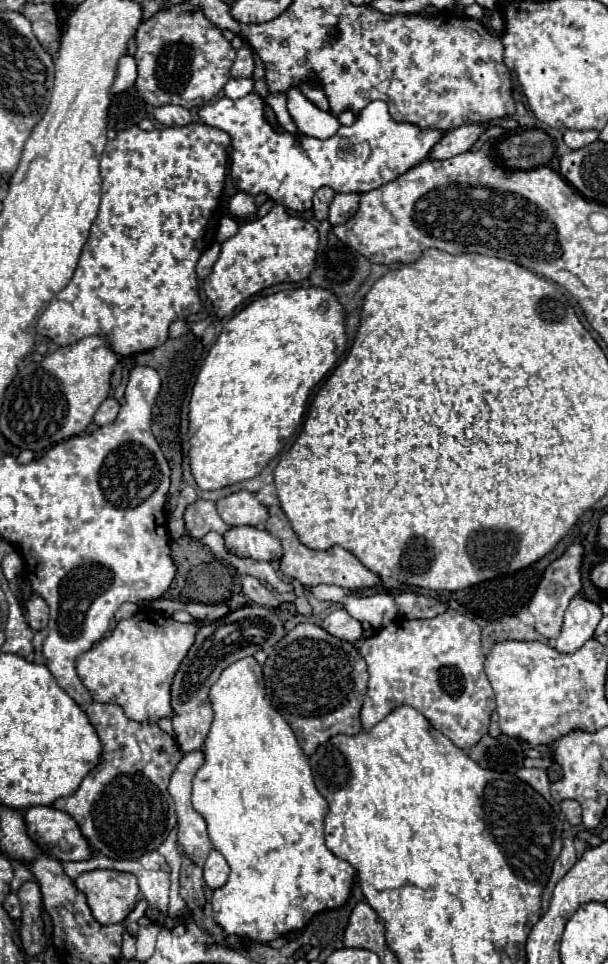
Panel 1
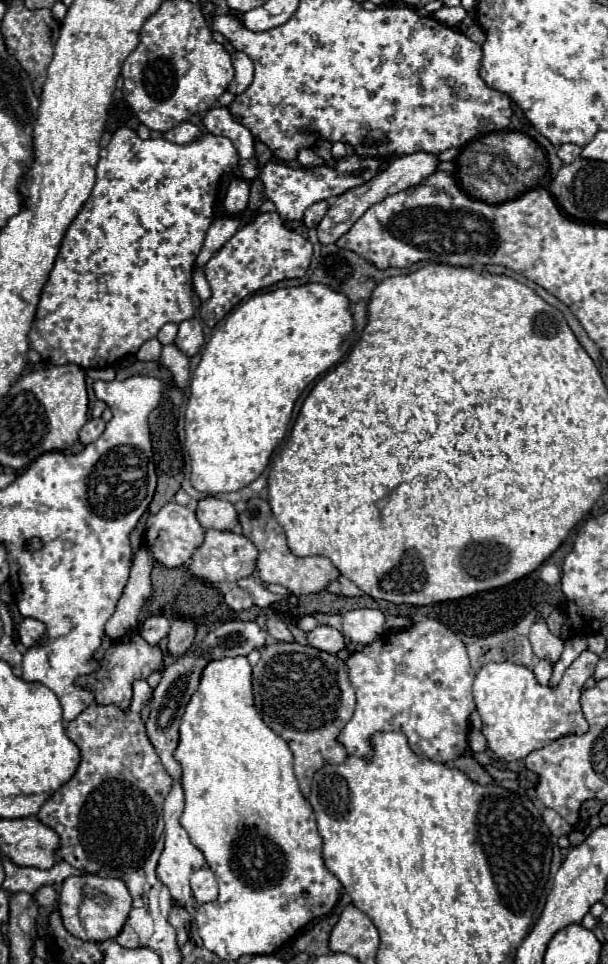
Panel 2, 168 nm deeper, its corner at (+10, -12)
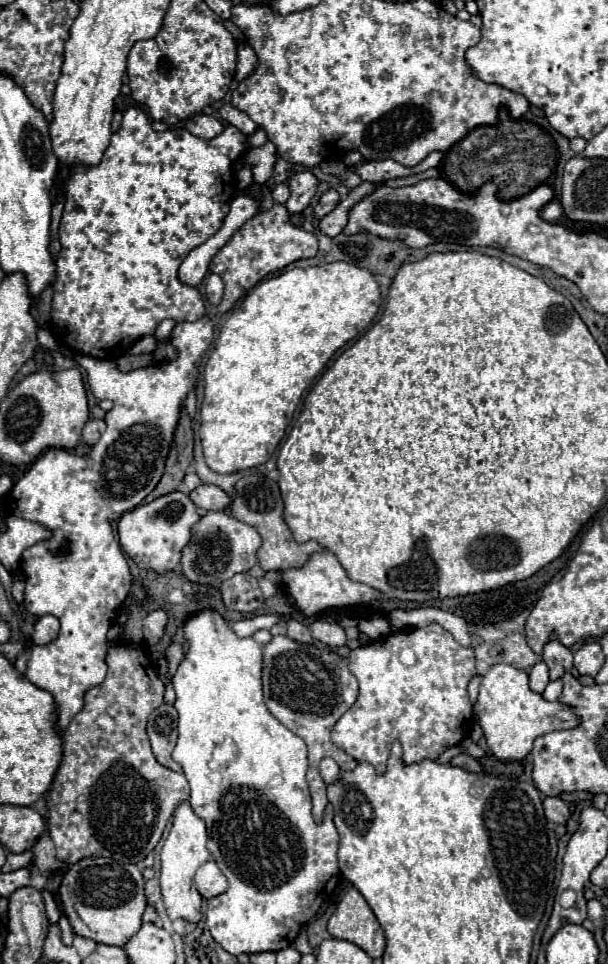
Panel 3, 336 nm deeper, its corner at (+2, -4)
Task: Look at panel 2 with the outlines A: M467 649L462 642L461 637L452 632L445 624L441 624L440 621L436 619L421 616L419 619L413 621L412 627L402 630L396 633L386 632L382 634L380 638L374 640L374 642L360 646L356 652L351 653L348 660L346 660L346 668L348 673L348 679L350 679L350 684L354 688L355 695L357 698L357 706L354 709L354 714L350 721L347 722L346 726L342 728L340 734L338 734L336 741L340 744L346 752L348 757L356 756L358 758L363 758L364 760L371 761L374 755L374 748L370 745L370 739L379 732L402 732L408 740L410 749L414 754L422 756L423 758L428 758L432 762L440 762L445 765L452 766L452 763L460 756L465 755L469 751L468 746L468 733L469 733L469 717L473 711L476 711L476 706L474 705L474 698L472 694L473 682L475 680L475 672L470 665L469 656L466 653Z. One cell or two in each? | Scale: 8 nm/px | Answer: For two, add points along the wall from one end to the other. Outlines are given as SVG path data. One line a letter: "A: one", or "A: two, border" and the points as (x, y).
A: one

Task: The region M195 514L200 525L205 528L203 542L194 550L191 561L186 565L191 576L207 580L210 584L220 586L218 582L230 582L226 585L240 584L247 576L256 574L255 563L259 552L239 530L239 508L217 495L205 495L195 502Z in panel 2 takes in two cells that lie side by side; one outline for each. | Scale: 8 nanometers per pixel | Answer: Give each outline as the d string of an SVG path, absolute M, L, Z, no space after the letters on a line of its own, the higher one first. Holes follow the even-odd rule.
M205 495L195 502L195 514L205 530L239 530L239 508L217 495Z
M206 530L203 542L194 550L191 561L186 565L191 576L207 580L210 584L220 586L218 582L230 582L226 585L240 584L247 576L256 574L255 563L259 552L240 530Z

